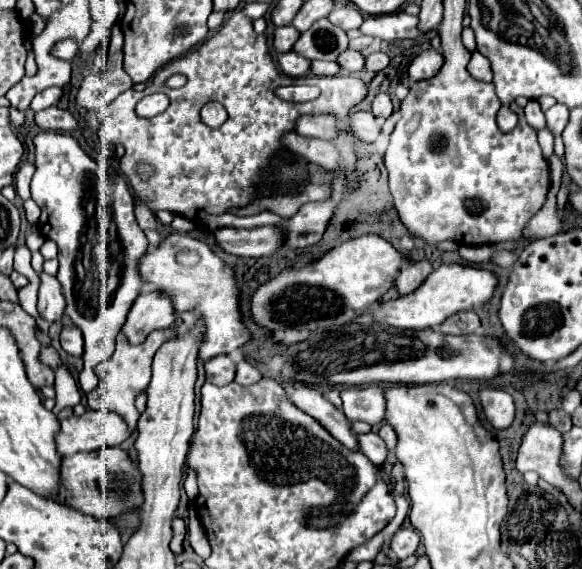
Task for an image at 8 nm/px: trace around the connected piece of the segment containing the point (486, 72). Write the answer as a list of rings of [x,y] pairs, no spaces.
[[[477,50],[471,54],[471,62],[469,62],[467,70],[477,80],[483,80],[483,82],[491,82],[493,80],[493,72],[491,72],[489,60],[481,52],[477,52]]]

